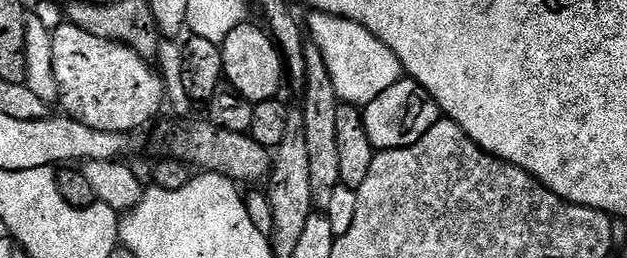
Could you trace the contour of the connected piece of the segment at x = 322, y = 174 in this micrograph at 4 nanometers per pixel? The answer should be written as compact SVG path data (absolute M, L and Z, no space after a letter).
M314 43L307 46L307 81L311 90L307 93L307 109L303 113L303 129L309 143L309 175L313 183L313 199L320 210L326 211L333 195L341 187L341 151L337 143L337 111L340 100L335 95L325 59Z

